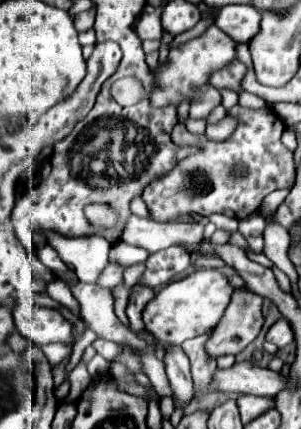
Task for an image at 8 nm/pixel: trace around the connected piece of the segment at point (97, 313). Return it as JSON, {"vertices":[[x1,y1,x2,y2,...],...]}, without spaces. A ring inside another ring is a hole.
{"vertices":[[77,280,75,284,69,284,69,290,81,304,81,318,87,322,87,328,91,328,95,334,111,342,133,346,143,352,150,350,144,340,137,338,115,316,111,290,99,290,95,284,85,284,81,280]]}

